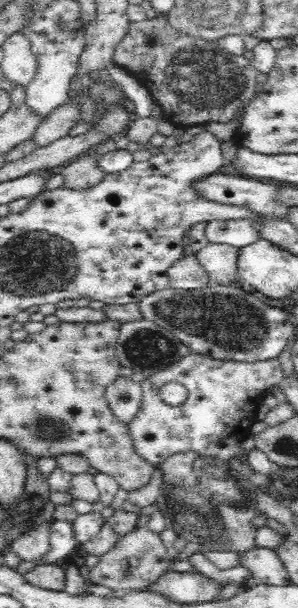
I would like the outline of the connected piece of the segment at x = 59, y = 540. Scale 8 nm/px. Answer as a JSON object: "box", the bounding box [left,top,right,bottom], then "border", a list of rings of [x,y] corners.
{"box":[16,520,80,574],"border":[[[54,520],[50,525],[50,539],[48,550],[42,558],[32,561],[22,561],[16,572],[20,574],[26,573],[37,565],[50,565],[64,563],[65,558],[80,546],[73,532],[73,524],[67,521]]]}

